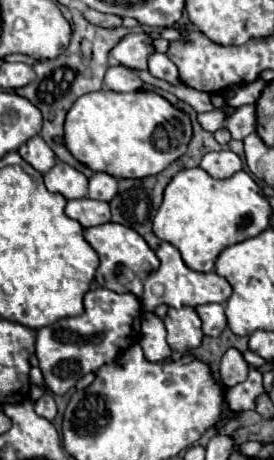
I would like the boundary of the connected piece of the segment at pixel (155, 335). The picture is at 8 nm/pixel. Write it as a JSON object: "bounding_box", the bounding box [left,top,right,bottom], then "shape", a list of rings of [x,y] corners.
{"bounding_box":[139,312,171,362],"shape":[[[143,312],[139,344],[145,352],[145,358],[151,362],[161,362],[171,356],[171,348],[165,340],[163,320],[155,312]]]}

